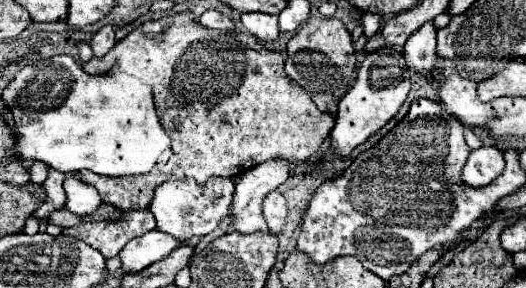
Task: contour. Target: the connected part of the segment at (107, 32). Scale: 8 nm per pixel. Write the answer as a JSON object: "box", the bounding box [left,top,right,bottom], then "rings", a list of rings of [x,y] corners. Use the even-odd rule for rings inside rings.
{"box":[90,26,116,56],"rings":[[[102,26],[90,40],[90,46],[94,50],[94,56],[104,56],[112,46],[116,44],[114,38],[114,28],[112,26]]]}

